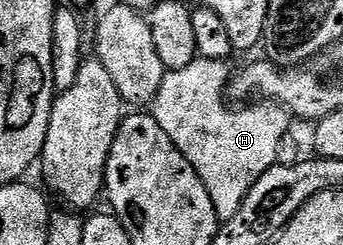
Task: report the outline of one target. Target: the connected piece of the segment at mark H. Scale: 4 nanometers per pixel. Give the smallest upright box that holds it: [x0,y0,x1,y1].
[151,57,291,223]

